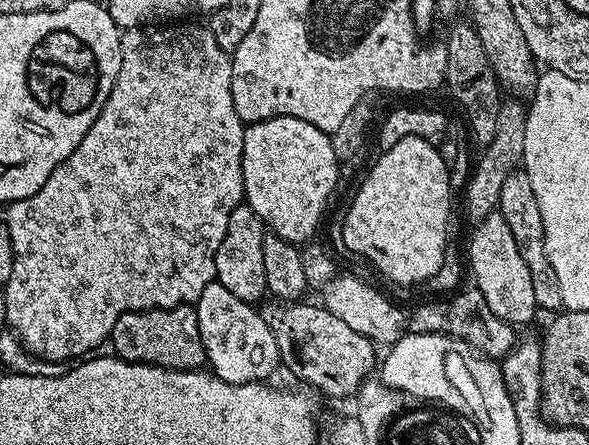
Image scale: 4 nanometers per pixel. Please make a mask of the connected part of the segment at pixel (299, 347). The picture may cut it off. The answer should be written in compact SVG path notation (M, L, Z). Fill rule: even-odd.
M268 301L259 308L262 321L266 321L266 325L270 325L270 329L276 333L283 370L288 370L296 379L305 379L309 383L305 384L309 388L315 389L321 396L323 396L322 394L329 395L332 399L344 399L347 395L355 396L359 387L373 374L374 368L377 366L377 348L371 339L362 337L362 333L354 333L354 329L350 329L350 325L346 325L346 321L334 317L334 313L327 311L323 305L316 304L315 307L314 304L308 302Z

